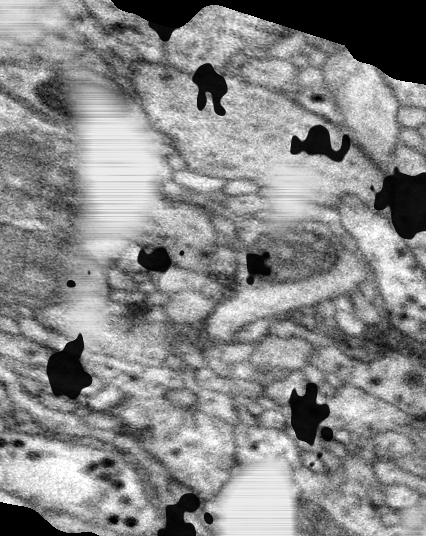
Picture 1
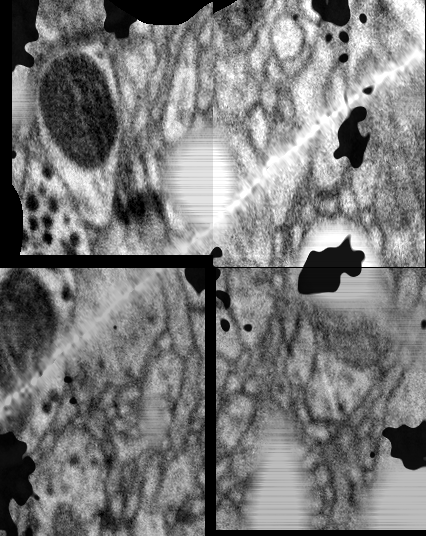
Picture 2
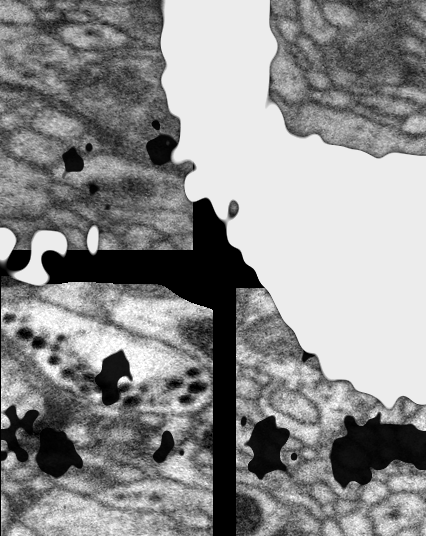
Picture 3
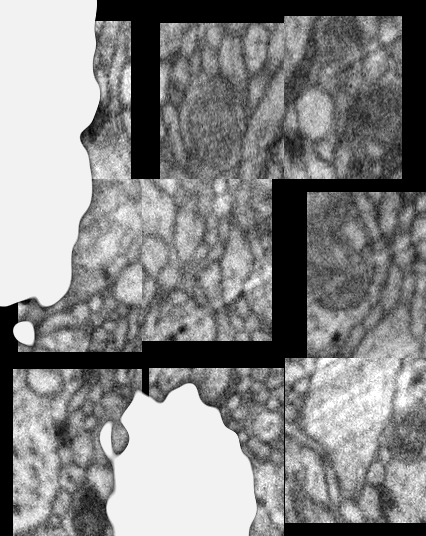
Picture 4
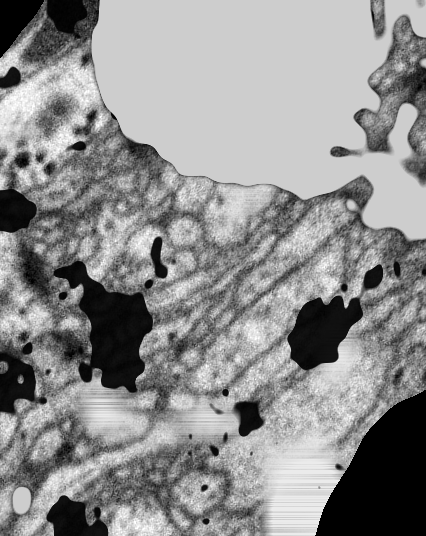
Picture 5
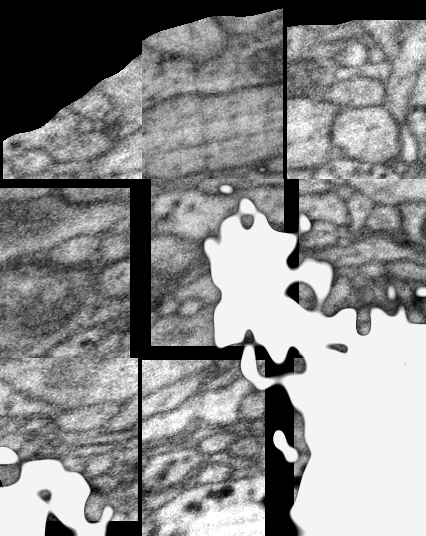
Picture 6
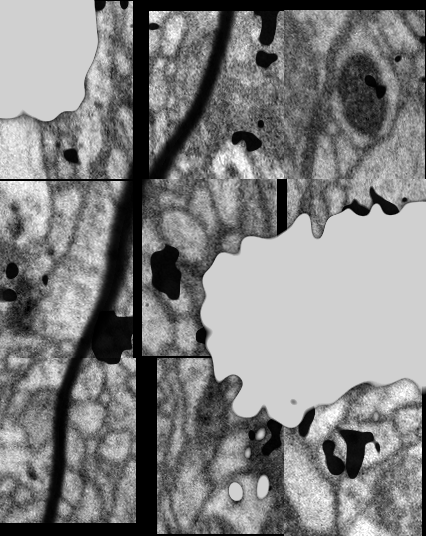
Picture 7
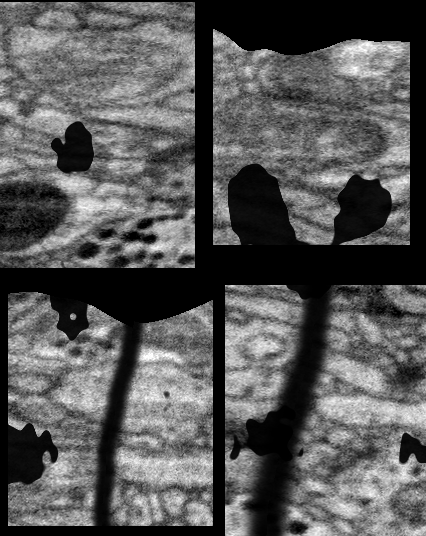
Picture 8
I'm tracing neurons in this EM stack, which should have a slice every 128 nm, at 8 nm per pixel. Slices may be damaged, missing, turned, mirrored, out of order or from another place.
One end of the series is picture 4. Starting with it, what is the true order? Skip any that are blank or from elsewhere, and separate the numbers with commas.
4, 2, 8, 5, 6, 3, 1, 7

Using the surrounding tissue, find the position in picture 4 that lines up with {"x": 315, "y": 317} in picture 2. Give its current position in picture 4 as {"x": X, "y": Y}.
{"x": 253, "y": 219}

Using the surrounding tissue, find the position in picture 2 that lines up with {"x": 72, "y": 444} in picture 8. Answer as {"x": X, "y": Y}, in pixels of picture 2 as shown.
{"x": 380, "y": 327}

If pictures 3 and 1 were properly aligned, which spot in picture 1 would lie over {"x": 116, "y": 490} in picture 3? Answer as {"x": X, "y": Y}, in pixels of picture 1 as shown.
{"x": 93, "y": 360}

